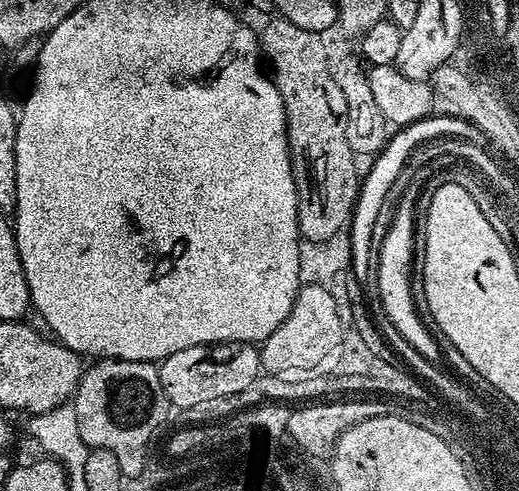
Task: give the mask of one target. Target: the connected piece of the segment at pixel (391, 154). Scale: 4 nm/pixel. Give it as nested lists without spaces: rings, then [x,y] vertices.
[[[429,114],[422,120],[416,120],[413,124],[405,124],[399,130],[393,131],[388,137],[388,144],[376,153],[372,164],[368,168],[368,173],[363,173],[360,182],[360,194],[356,198],[356,206],[352,211],[350,221],[350,232],[352,228],[352,266],[351,275],[355,283],[364,286],[364,276],[368,276],[368,255],[371,252],[370,240],[373,233],[374,222],[377,221],[378,210],[382,207],[382,202],[386,201],[386,196],[390,193],[390,188],[398,174],[408,164],[408,156],[419,144],[424,144],[428,139],[436,139],[439,136],[455,136],[464,139],[466,143],[473,143],[474,146],[485,147],[486,137],[475,125],[459,116],[449,116],[447,114]]]

